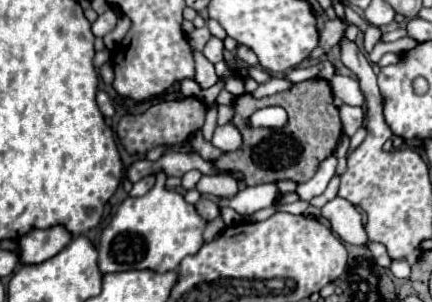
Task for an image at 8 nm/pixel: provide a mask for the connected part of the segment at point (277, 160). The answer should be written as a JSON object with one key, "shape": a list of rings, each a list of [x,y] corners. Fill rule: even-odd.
{"shape":[[[323,79],[303,81],[303,83],[293,85],[293,89],[289,89],[289,91],[271,95],[271,97],[263,97],[263,99],[253,99],[251,95],[241,95],[235,101],[233,125],[239,127],[239,131],[243,135],[243,145],[241,145],[241,149],[237,149],[233,153],[223,153],[215,165],[223,171],[231,171],[231,169],[241,171],[245,175],[245,185],[277,183],[281,179],[291,179],[295,183],[309,181],[317,173],[319,163],[335,151],[337,139],[341,135],[339,111],[331,101],[333,101],[331,87]],[[267,105],[285,107],[289,113],[289,123],[281,129],[247,127],[249,115]]]}

